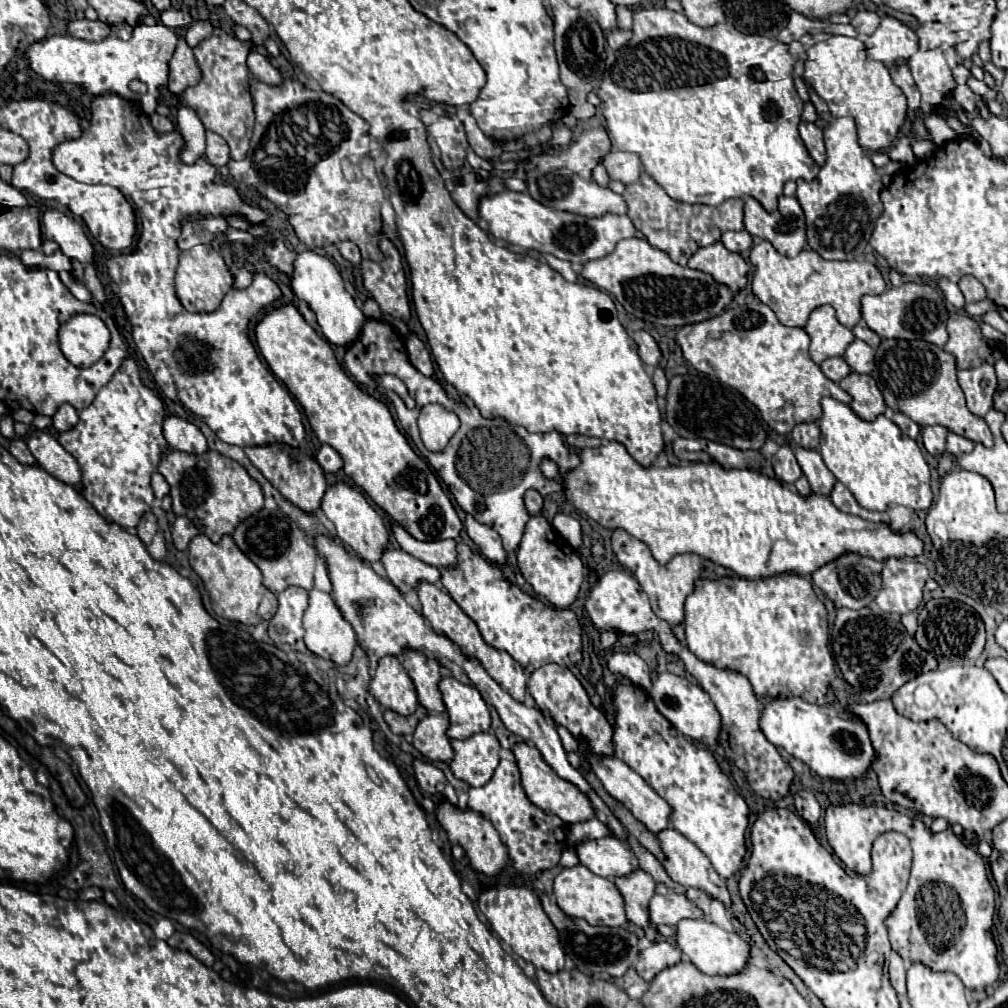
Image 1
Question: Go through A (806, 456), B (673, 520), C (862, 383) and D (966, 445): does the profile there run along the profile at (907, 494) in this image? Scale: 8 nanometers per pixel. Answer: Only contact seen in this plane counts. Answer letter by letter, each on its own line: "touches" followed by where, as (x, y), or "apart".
A: touches (828, 469)
B: touches (854, 514)
C: touches (861, 417)
D: apart

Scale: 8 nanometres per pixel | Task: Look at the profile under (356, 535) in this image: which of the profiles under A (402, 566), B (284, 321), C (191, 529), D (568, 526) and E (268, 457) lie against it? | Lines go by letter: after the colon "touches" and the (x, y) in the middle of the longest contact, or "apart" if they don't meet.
A: touches (382, 551)
B: touches (361, 491)
C: apart
D: apart
E: touches (322, 495)

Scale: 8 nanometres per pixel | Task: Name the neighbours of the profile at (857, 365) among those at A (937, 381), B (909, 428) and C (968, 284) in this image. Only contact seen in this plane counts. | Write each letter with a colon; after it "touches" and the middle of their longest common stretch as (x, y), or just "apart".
A: touches (874, 361)
B: apart
C: apart

